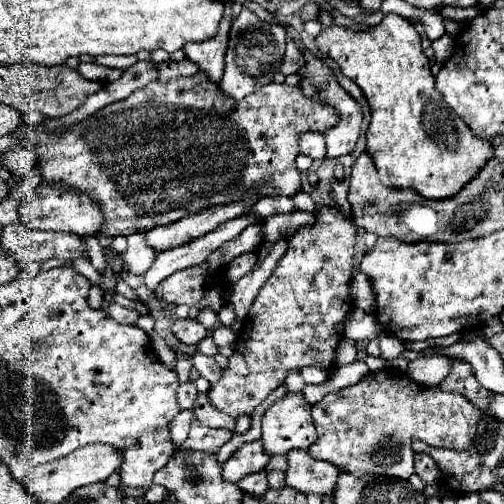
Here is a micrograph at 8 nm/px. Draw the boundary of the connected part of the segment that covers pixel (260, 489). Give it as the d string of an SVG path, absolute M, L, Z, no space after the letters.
M255 472L255 474L249 474L245 476L241 482L237 482L237 486L241 488L241 492L245 494L251 494L251 496L263 496L269 488L267 484L267 472Z

